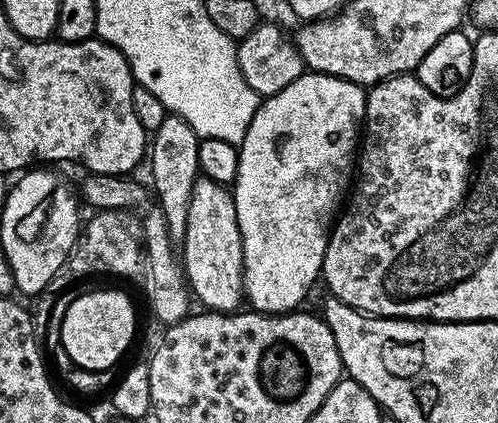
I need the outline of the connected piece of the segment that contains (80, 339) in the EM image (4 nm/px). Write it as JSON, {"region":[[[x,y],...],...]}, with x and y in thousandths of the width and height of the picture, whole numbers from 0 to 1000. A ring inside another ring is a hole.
{"region":[[[179,688],[141,714],[122,771],[122,818],[141,856],[177,877],[215,877],[233,870],[243,837],[267,801],[275,745],[267,716],[243,688]]]}

